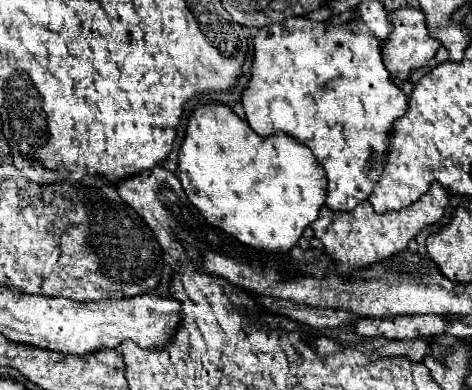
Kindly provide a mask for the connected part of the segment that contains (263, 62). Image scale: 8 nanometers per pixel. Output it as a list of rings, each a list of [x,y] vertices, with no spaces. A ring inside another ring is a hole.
[[[296,16],[286,18],[282,24],[272,24],[270,30],[262,28],[254,38],[252,78],[242,96],[242,106],[250,128],[262,138],[282,132],[308,146],[326,172],[326,206],[330,210],[352,212],[360,202],[368,200],[376,180],[380,180],[390,148],[392,124],[408,110],[408,98],[392,82],[382,64],[380,42],[364,24],[354,24],[348,28],[348,24],[332,26]]]

